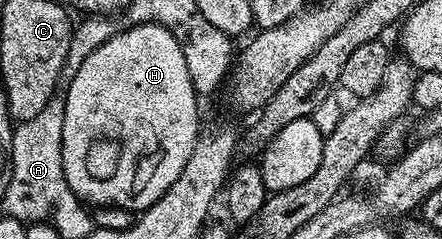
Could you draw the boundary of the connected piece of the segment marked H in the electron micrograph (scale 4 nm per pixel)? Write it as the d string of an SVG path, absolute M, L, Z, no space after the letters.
M131 26L107 39L87 56L67 91L62 157L71 191L93 207L114 205L130 211L151 208L179 179L179 171L191 159L199 136L197 102L199 96L192 86L185 48L167 27Z

